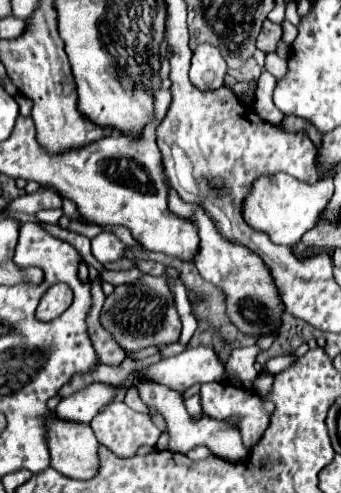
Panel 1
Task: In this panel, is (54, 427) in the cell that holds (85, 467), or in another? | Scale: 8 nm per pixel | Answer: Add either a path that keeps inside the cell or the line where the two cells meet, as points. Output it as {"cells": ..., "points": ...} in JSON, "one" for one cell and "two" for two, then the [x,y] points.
{"cells":"one","points":[[72,438]]}

